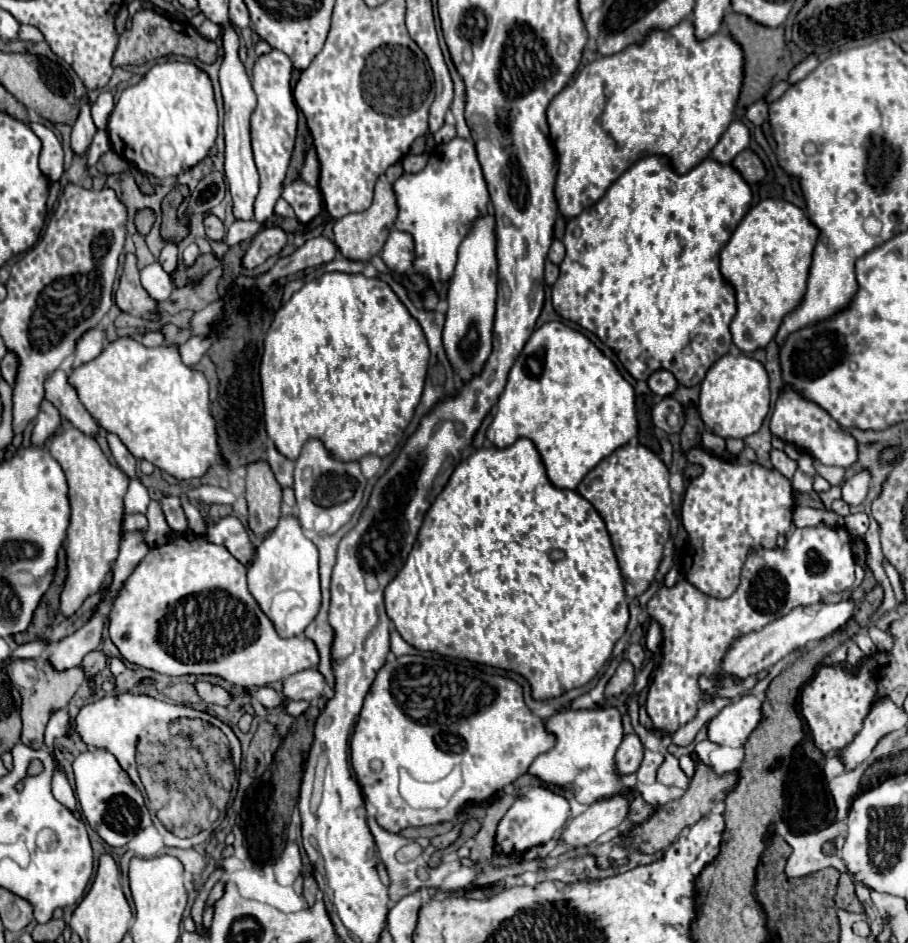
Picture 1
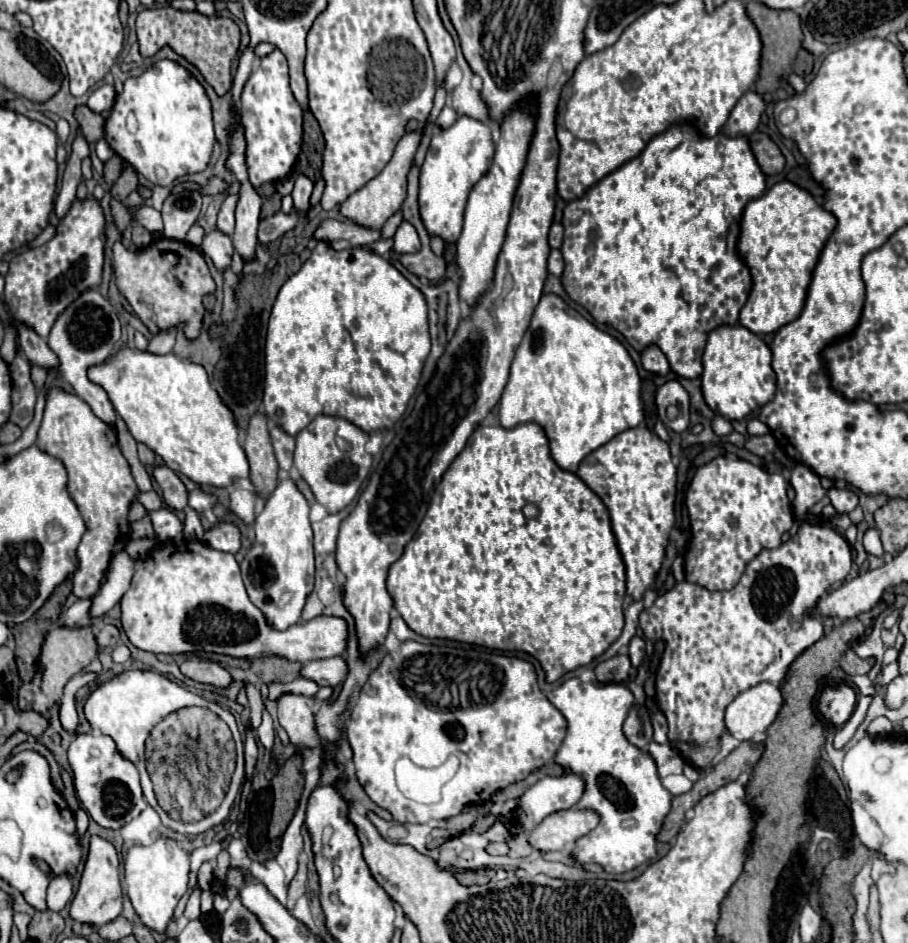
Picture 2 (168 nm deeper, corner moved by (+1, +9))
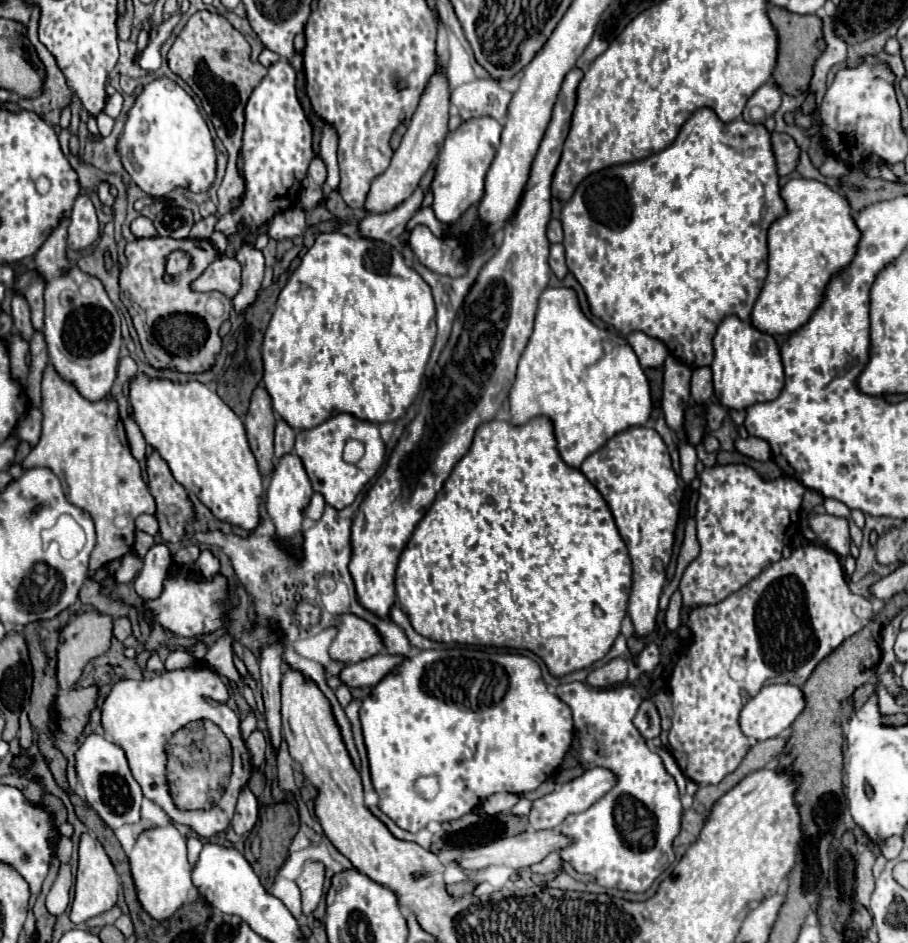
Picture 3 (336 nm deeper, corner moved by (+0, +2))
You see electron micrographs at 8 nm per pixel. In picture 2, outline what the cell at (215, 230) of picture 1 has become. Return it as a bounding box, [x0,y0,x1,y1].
[201,230,233,270]

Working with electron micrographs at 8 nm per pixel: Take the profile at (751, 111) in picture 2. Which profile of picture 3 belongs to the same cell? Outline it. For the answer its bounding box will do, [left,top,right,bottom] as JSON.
[744,81,782,121]

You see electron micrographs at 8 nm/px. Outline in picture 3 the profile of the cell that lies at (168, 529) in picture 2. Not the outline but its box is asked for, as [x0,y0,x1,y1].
[136,515,158,535]

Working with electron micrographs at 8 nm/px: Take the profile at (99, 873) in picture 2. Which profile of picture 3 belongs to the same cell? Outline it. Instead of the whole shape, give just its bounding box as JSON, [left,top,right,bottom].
[70,833,118,923]

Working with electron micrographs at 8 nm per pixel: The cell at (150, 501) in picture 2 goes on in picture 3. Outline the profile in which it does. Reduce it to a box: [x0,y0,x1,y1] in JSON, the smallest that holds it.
[22,363,156,575]

